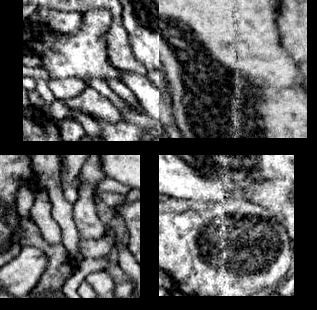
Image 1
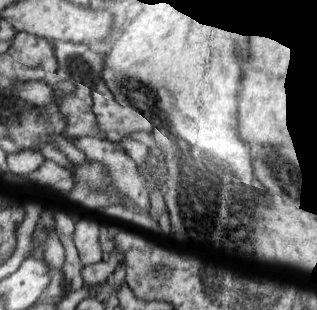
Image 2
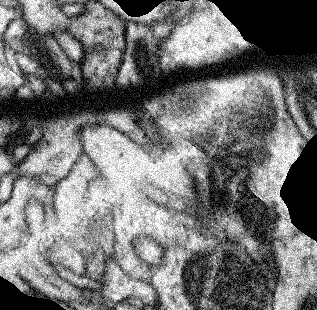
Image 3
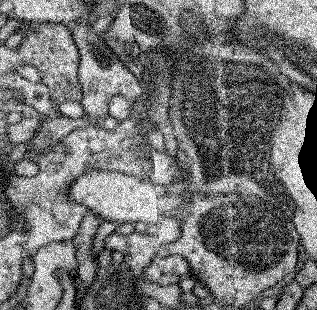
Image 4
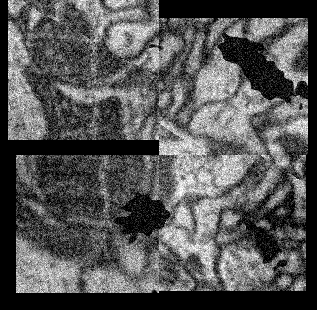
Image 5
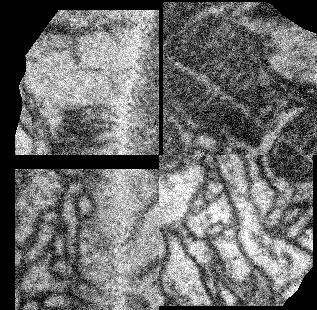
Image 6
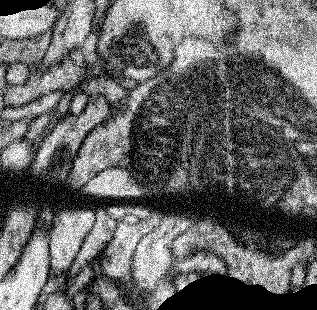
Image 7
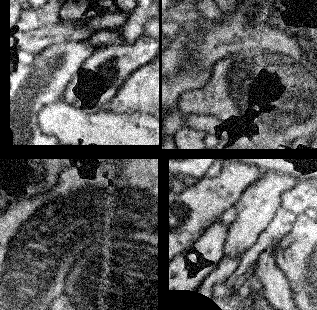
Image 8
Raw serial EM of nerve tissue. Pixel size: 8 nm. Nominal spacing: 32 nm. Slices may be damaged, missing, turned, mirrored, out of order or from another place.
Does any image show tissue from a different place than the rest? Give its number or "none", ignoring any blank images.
none

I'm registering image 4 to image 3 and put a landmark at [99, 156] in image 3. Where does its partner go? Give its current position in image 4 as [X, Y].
[102, 202]

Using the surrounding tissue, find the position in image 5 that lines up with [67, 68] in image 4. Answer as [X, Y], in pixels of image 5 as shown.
[231, 255]

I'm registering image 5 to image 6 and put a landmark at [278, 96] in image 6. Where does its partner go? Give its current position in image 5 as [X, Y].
[62, 111]

